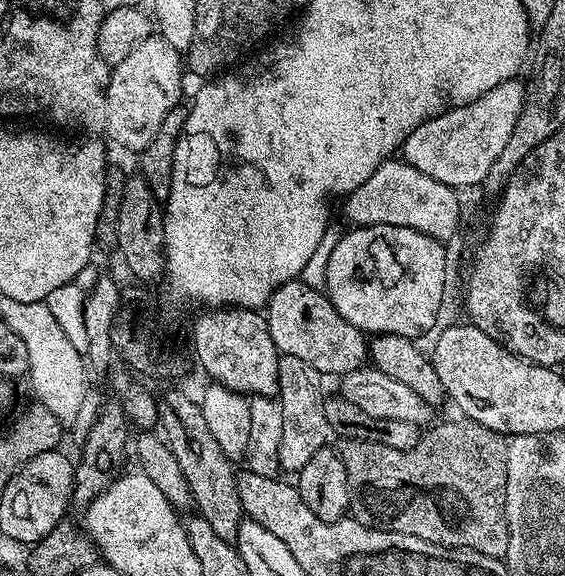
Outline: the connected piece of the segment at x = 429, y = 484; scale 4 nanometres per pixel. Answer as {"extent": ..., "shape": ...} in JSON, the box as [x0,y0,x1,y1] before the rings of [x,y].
{"extent":[337,417,508,559],"shape":[[[467,417],[458,418],[459,420],[447,420],[444,424],[439,424],[436,428],[428,427],[422,433],[413,446],[413,450],[393,450],[393,446],[381,446],[372,440],[349,440],[340,439],[337,444],[337,451],[341,462],[345,462],[345,474],[347,475],[347,485],[349,486],[349,498],[351,506],[350,515],[357,522],[361,522],[366,528],[376,528],[382,532],[404,532],[413,538],[421,538],[425,542],[440,544],[446,548],[465,548],[471,549],[475,553],[483,553],[486,557],[497,557],[504,559],[508,552],[508,518],[505,514],[504,502],[507,496],[507,478],[508,478],[508,439],[499,432],[489,430],[488,427],[481,426],[475,420]]]}

